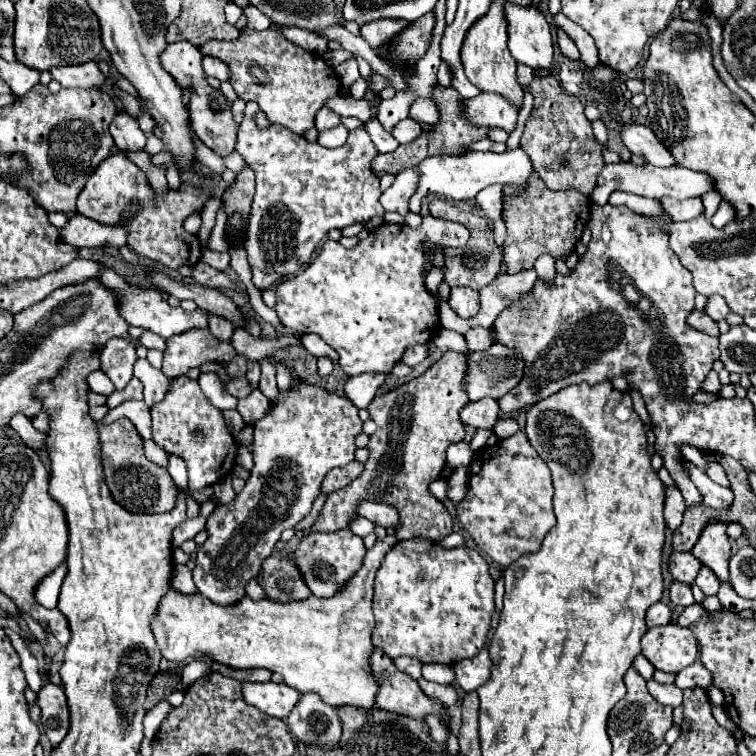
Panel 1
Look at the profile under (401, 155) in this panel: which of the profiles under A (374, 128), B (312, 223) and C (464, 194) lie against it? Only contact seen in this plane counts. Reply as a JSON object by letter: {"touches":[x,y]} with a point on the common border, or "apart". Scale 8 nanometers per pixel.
{"A":{"touches":[389,152]},"B":{"touches":[372,169]},"C":{"touches":[440,154]}}

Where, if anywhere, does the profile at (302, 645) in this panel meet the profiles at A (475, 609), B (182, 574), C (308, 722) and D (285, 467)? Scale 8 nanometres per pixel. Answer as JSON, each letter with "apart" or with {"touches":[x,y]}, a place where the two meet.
{"A":{"touches":[373,593]},"B":{"touches":[182,592]},"C":{"touches":[320,698]},"D":{"touches":[217,602]}}

